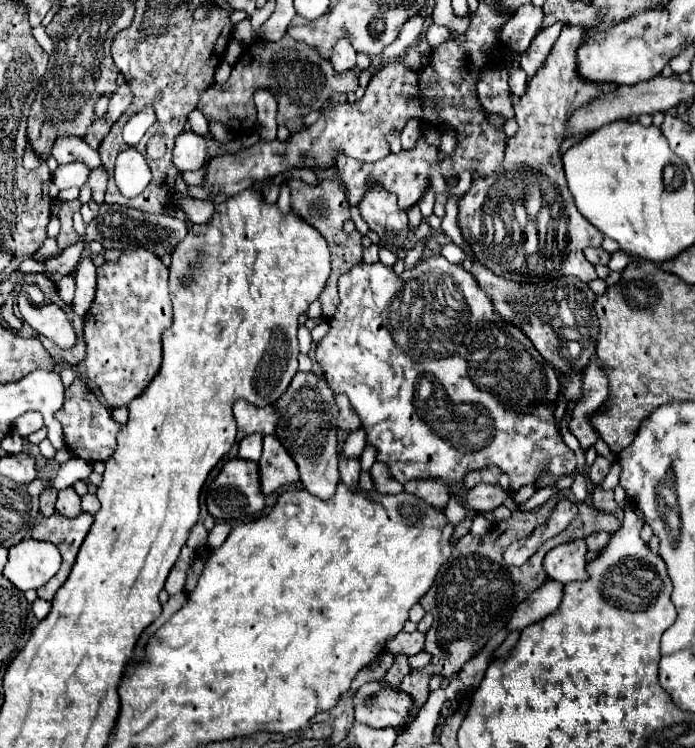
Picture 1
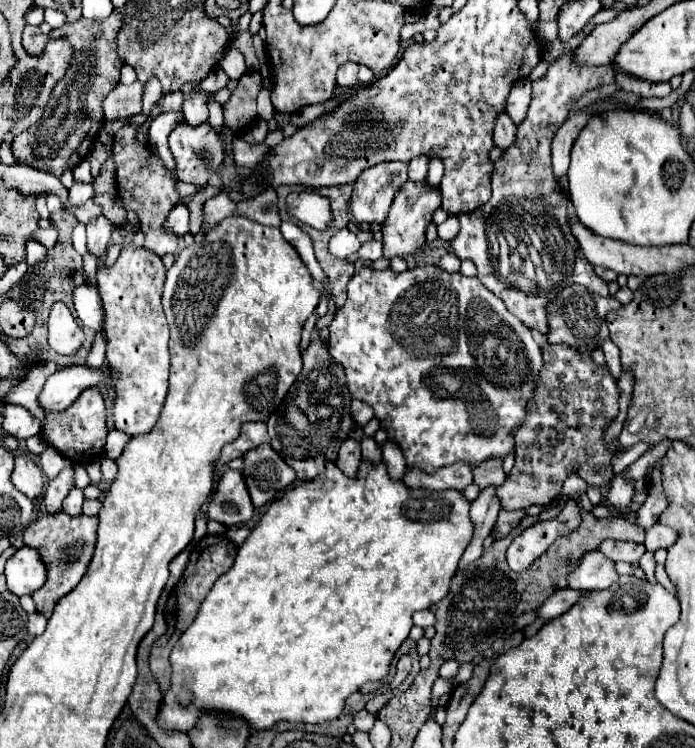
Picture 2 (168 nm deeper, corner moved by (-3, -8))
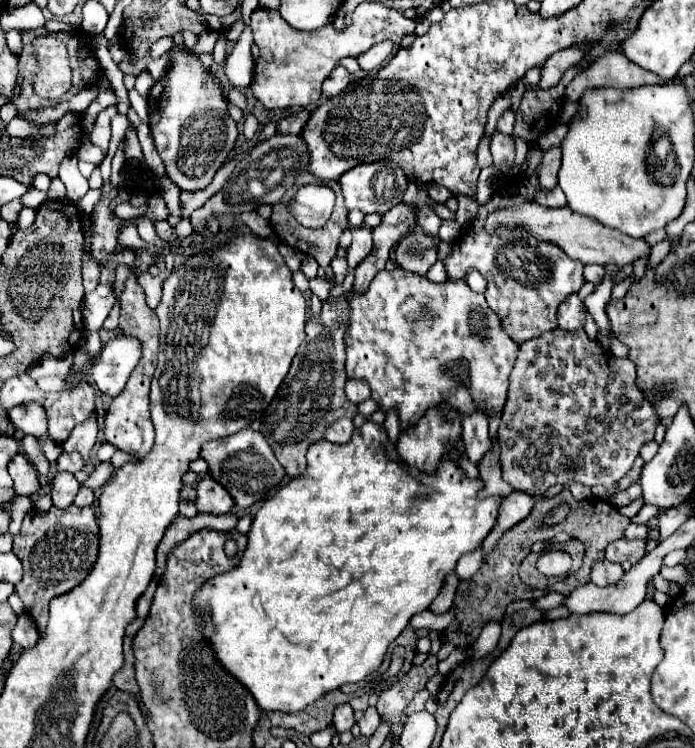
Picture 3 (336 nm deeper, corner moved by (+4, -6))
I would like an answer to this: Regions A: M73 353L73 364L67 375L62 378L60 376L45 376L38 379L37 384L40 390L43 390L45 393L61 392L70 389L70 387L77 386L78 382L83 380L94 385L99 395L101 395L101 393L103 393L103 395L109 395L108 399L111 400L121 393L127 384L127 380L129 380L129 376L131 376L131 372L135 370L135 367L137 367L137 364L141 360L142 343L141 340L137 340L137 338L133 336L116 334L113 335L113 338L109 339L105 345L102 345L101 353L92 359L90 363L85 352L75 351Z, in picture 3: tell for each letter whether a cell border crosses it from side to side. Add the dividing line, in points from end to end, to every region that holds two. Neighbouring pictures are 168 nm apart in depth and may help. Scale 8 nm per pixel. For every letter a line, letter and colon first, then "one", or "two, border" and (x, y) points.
A: one

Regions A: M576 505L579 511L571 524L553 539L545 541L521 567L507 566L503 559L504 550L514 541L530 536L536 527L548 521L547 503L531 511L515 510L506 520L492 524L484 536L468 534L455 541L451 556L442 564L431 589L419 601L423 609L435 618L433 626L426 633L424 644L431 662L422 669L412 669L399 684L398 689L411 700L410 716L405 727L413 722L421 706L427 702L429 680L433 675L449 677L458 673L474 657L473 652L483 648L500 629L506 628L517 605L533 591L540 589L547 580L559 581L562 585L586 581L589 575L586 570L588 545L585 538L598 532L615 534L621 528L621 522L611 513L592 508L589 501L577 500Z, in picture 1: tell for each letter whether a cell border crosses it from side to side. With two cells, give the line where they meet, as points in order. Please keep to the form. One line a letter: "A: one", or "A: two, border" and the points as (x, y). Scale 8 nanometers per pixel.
A: two, border (584, 538), (573, 538), (557, 544), (544, 556), (542, 566), (548, 579)

